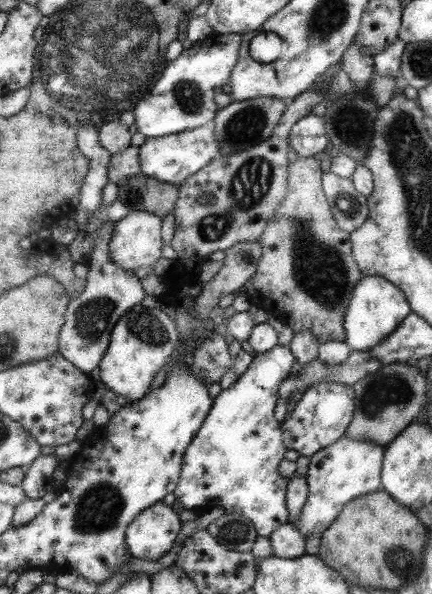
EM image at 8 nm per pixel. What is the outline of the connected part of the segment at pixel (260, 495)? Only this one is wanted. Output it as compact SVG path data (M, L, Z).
M280 346L267 353L256 354L254 360L233 386L222 390L209 409L200 431L193 437L192 443L185 449L181 465L181 479L173 491L175 500L182 503L184 509L198 513L208 513L213 507L225 508L225 513L238 513L248 518L262 537L270 537L278 526L289 522L288 502L284 499L288 479L278 473L278 465L286 453L282 443L280 423L274 417L274 407L278 403L278 387L284 379L290 377L290 368L296 365L297 357L288 346Z

